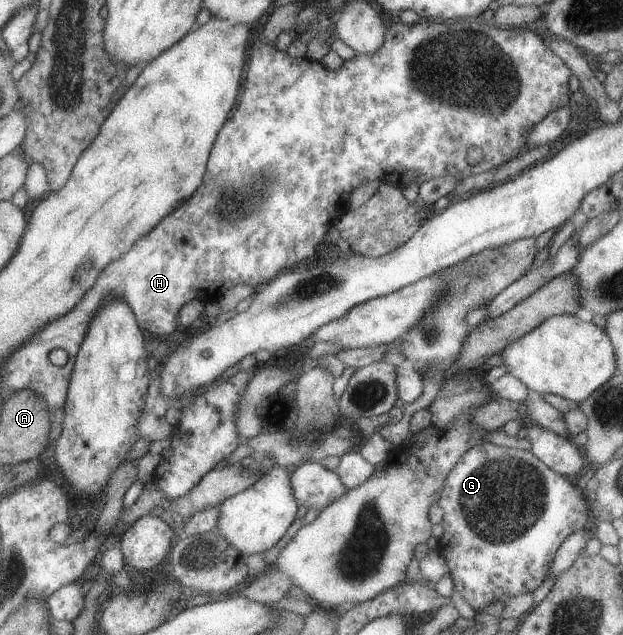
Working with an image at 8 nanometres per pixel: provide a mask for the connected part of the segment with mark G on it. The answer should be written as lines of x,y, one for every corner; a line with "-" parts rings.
489,442
481,443
471,447
469,451
463,453
463,457
453,465
451,471
445,478
443,489
439,493
437,505
441,507
443,516
440,521
442,527
441,539
438,540
437,551
445,558
447,567
449,569
449,576
452,579
455,593
459,593
465,603
468,603
476,612
481,612
482,607
487,607
491,603
497,603
504,597
515,597
516,595
531,593
546,578
551,561
555,557
557,547
561,542
571,533
588,527
591,516
591,501
589,495
581,489
573,486
565,475
559,475
552,469
549,469
540,459
537,459
530,450
521,450
518,448
506,448
505,446
496,446

